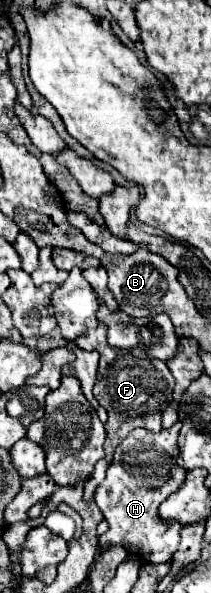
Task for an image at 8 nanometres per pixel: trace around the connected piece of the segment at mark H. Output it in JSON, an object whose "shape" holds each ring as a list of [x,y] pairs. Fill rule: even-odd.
{"shape":[[[179,421],[159,433],[135,429],[117,445],[107,477],[95,491],[95,503],[109,523],[109,531],[99,537],[101,547],[107,547],[107,543],[119,543],[127,551],[133,551],[143,561],[151,563],[167,563],[175,553],[181,525],[165,523],[157,509],[185,481],[185,469],[177,465],[179,429]]]}

